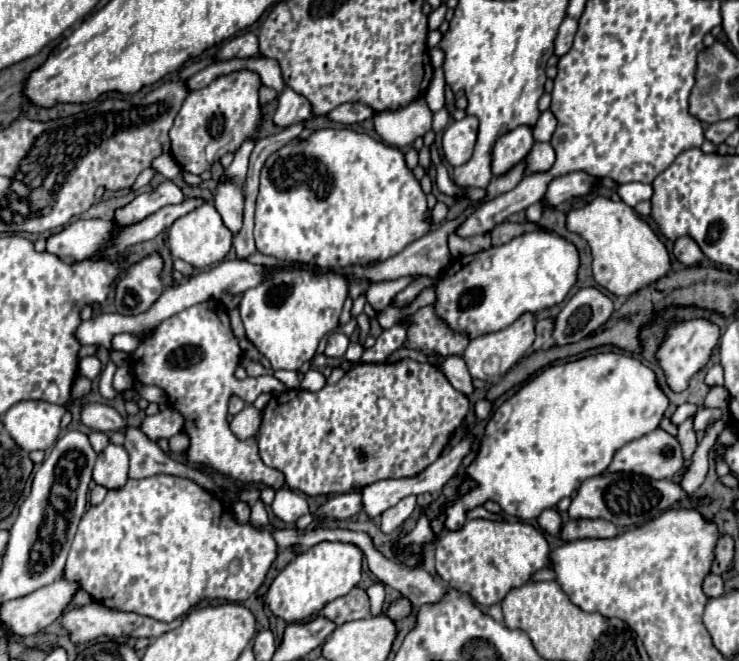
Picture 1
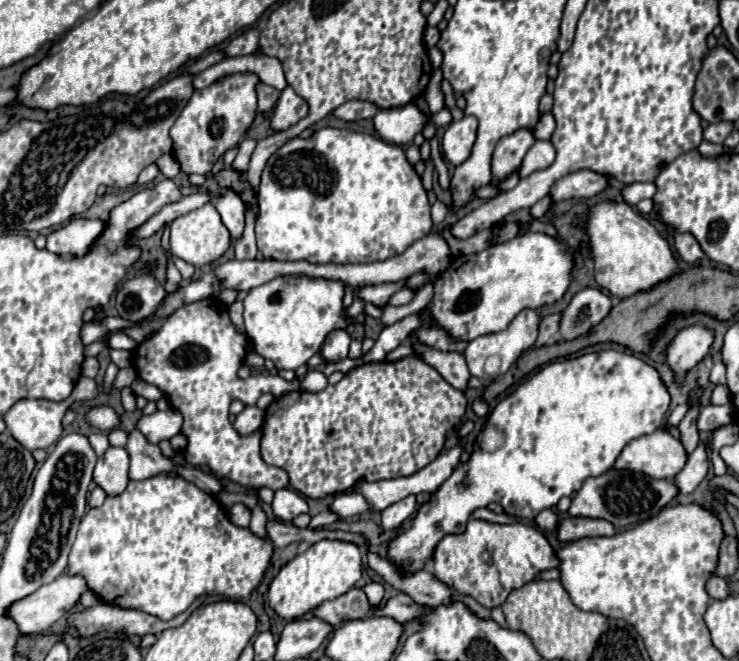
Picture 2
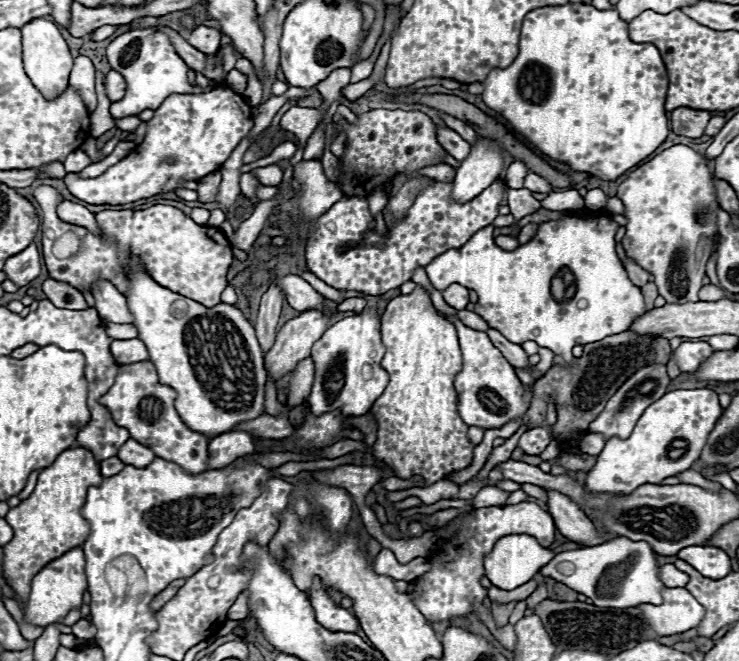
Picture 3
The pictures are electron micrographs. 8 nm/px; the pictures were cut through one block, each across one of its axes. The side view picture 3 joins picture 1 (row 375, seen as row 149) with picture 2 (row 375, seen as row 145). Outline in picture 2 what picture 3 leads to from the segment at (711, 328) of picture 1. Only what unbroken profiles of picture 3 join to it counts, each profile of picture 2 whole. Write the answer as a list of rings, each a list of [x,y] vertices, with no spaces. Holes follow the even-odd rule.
[[[702,326],[684,328],[674,338],[674,342],[666,350],[666,358],[668,358],[668,366],[676,374],[676,380],[682,380],[686,370],[696,366],[706,356],[712,340],[714,334]]]

